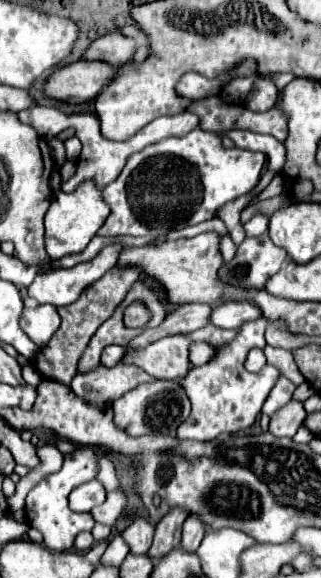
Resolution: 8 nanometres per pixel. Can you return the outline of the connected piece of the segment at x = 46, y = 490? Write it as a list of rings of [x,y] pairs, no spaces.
[[[78,447],[72,453],[64,455],[64,465],[58,473],[42,479],[26,497],[26,521],[30,527],[38,529],[44,535],[44,545],[50,551],[68,551],[74,545],[74,539],[82,531],[92,531],[94,519],[90,513],[76,513],[68,507],[68,495],[74,487],[92,481],[98,473],[98,455],[92,447]]]

